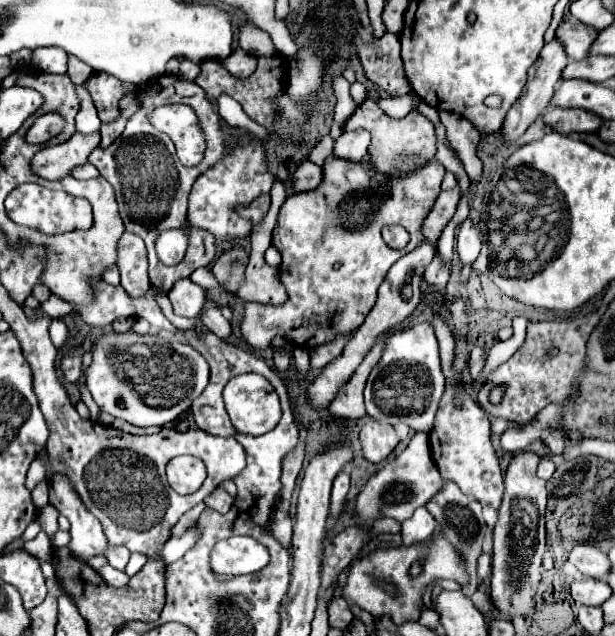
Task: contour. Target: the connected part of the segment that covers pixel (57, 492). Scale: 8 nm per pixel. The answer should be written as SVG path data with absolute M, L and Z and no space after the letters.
M51 474L51 478L49 478L49 504L55 506L55 508L59 510L59 514L63 514L63 516L71 522L71 528L69 528L71 540L69 540L69 544L65 546L65 548L69 550L69 554L75 554L75 558L81 560L81 562L87 562L87 560L89 560L91 556L95 556L95 554L105 554L107 560L109 560L109 564L111 564L113 568L125 570L131 552L129 552L127 548L123 548L123 546L117 546L117 548L107 546L107 538L105 538L103 530L101 530L99 520L85 508L83 500L81 500L79 494L75 492L75 488L73 488L73 484L71 484L71 480L69 480L67 476L63 476L63 474Z

